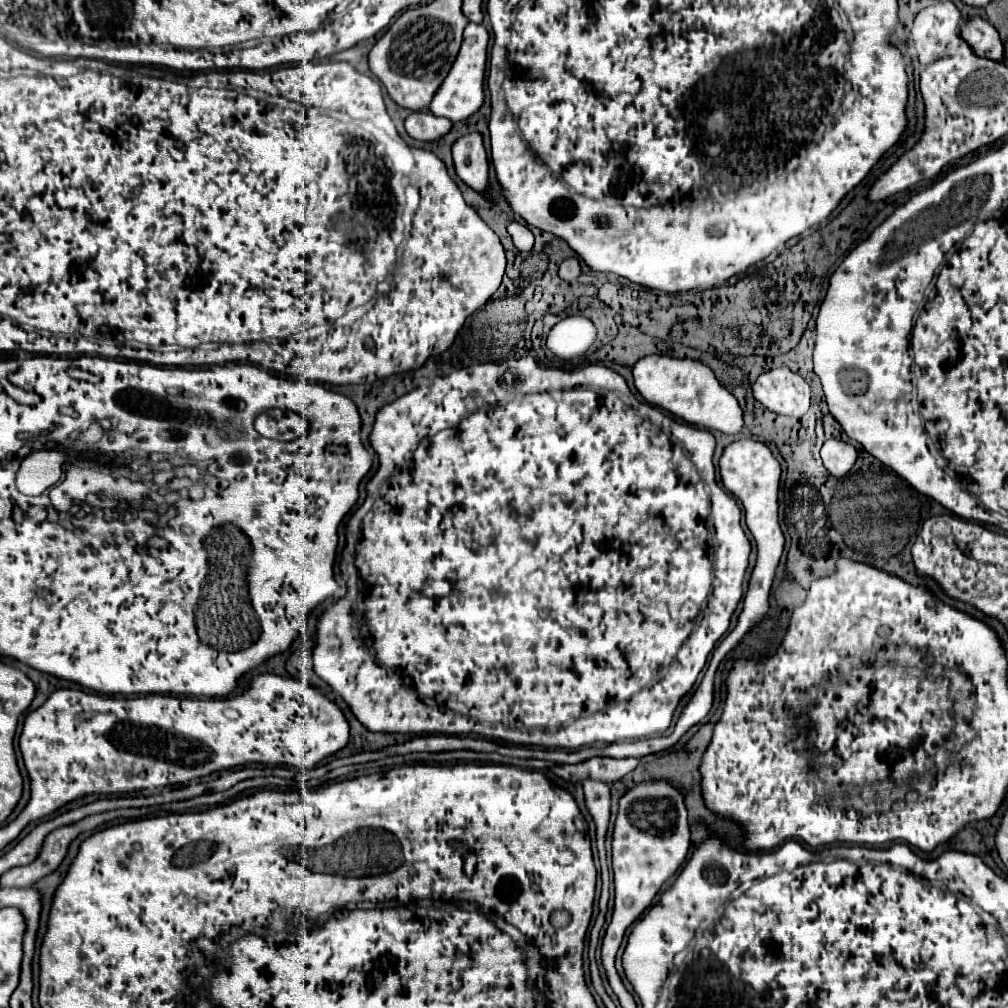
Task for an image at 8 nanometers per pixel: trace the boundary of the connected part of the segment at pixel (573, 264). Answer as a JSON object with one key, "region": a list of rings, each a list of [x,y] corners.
{"region":[[[568,258],[560,264],[560,278],[566,282],[572,282],[580,276],[580,264],[576,258]]]}

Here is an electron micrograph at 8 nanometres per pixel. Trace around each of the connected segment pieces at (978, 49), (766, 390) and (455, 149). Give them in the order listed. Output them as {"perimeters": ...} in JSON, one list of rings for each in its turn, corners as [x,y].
{"perimeters":[[[[972,18],[962,28],[962,36],[974,48],[974,52],[978,56],[998,60],[998,62],[1004,60],[1004,46],[1002,46],[1000,34],[990,22],[986,22],[982,18]]],[[[774,368],[752,384],[754,398],[774,414],[802,418],[810,410],[810,384],[788,368]]],[[[476,132],[460,136],[452,146],[452,158],[462,182],[478,192],[484,192],[488,186],[488,158],[482,148],[482,136]]]]}

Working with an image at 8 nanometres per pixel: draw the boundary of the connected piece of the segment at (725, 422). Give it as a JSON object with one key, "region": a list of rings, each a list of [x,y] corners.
{"region":[[[644,356],[636,362],[632,368],[636,390],[642,394],[642,398],[676,418],[682,418],[688,424],[696,424],[706,430],[720,430],[724,434],[736,434],[742,430],[742,410],[736,402],[736,398],[716,380],[714,372],[690,358],[670,358],[670,356]]]}

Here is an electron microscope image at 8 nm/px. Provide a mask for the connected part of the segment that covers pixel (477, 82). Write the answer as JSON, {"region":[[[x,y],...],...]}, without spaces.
{"region":[[[470,22],[464,30],[464,40],[462,40],[462,48],[448,72],[448,76],[444,78],[444,82],[440,84],[440,90],[436,90],[436,98],[432,98],[428,110],[436,116],[444,116],[450,122],[460,122],[466,120],[470,114],[474,114],[482,102],[484,102],[484,90],[482,90],[482,80],[484,80],[484,70],[486,70],[486,46],[488,46],[488,32],[482,24],[474,24]]]}

